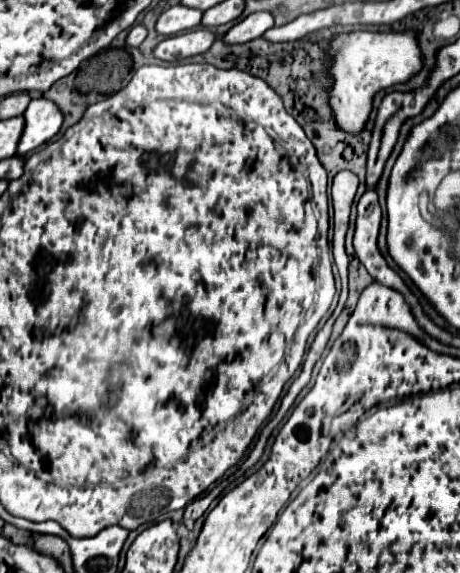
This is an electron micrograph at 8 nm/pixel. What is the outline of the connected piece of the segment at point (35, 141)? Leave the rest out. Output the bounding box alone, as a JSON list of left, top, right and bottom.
[17,99,63,157]

